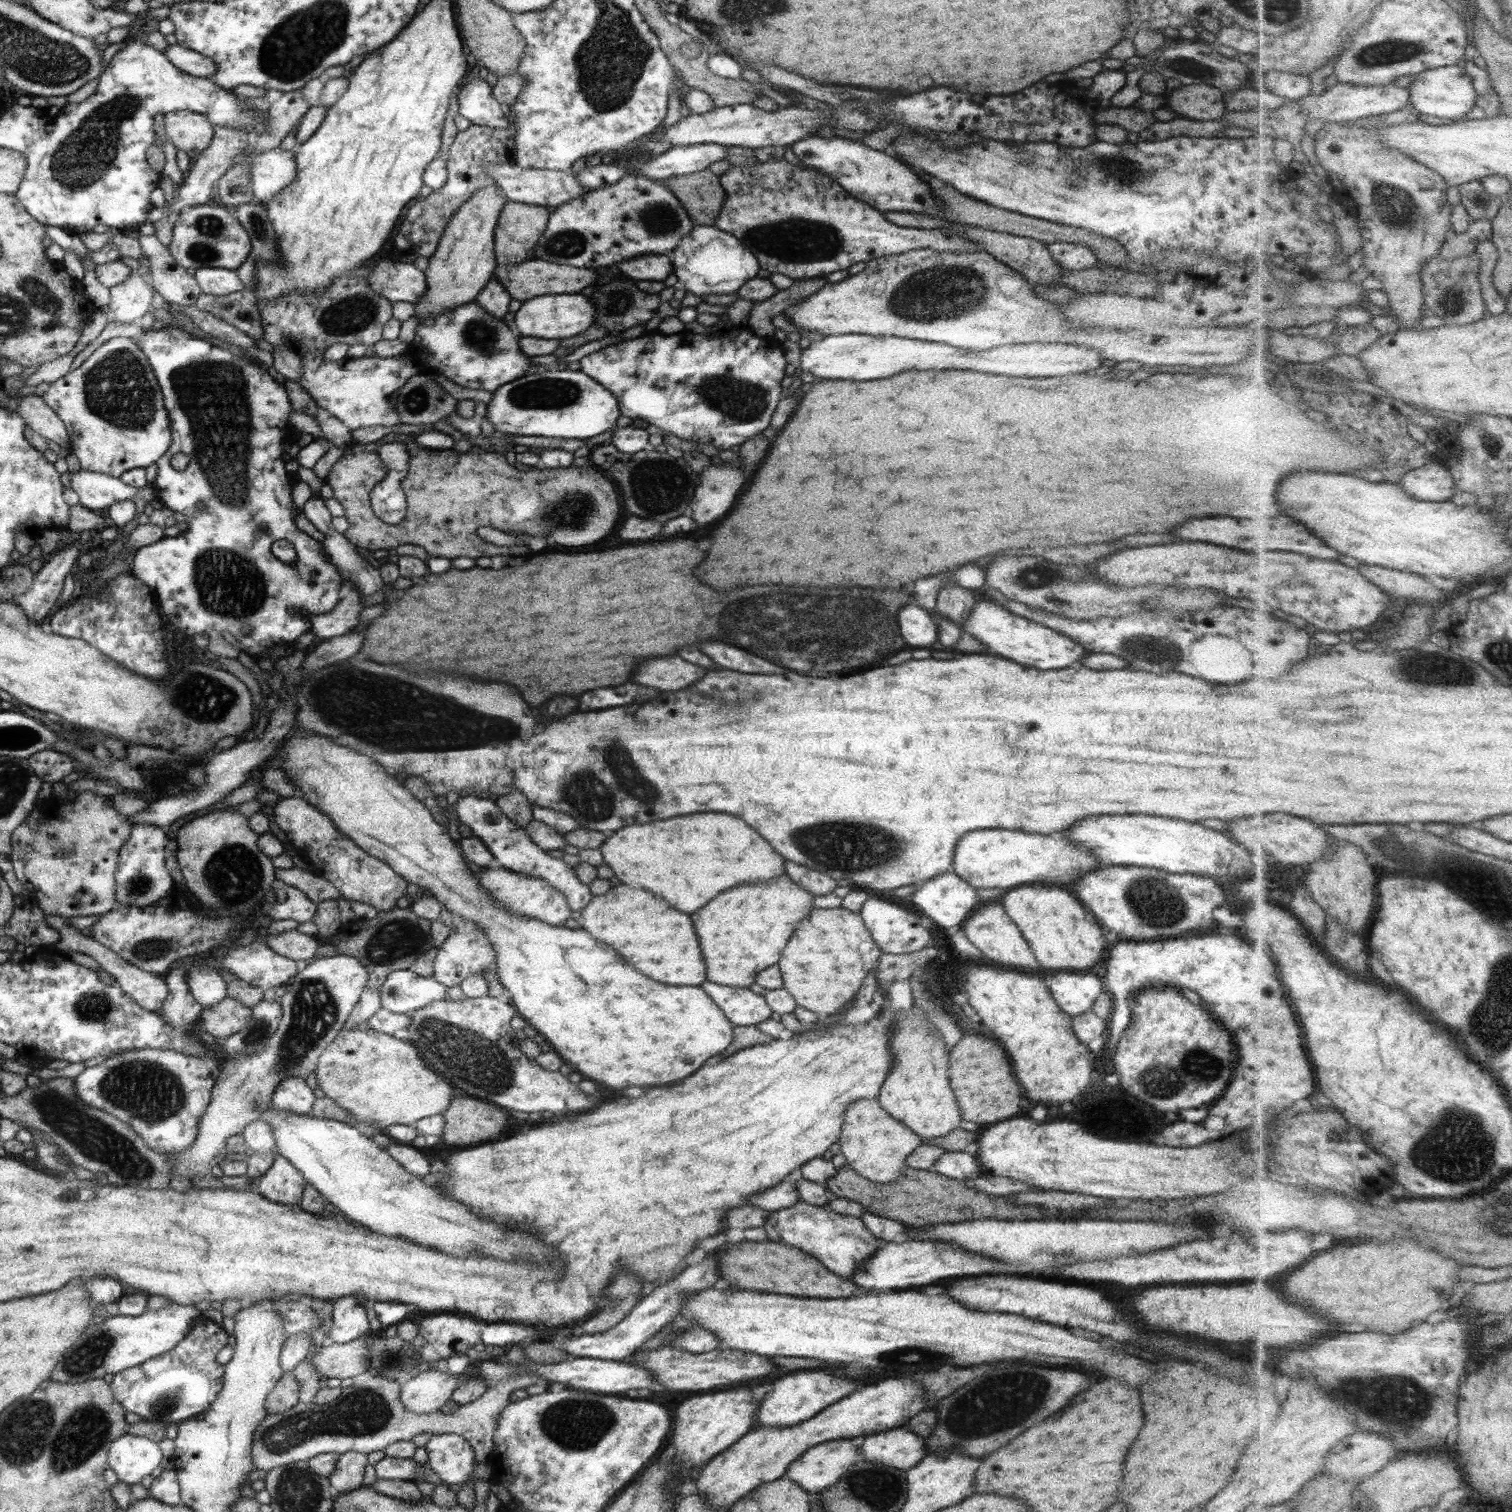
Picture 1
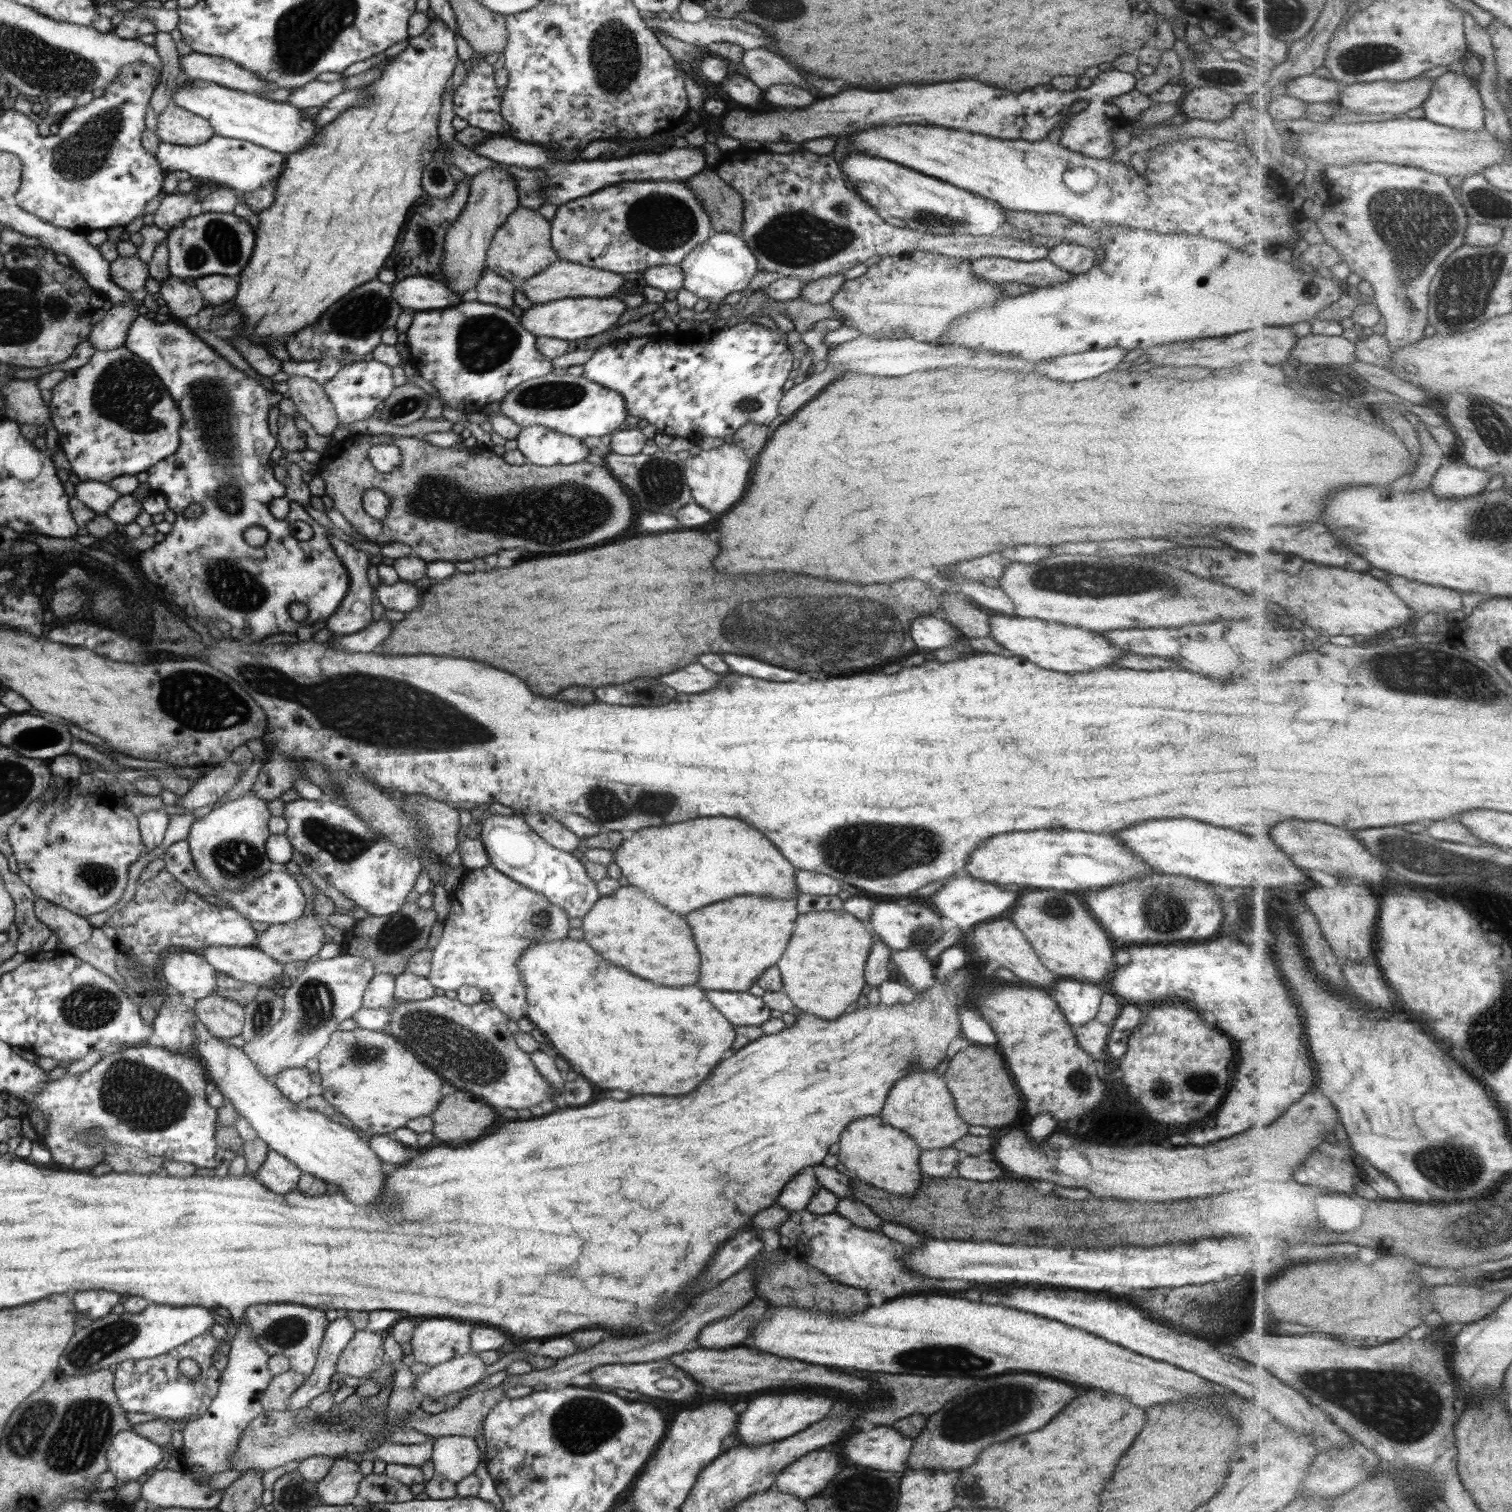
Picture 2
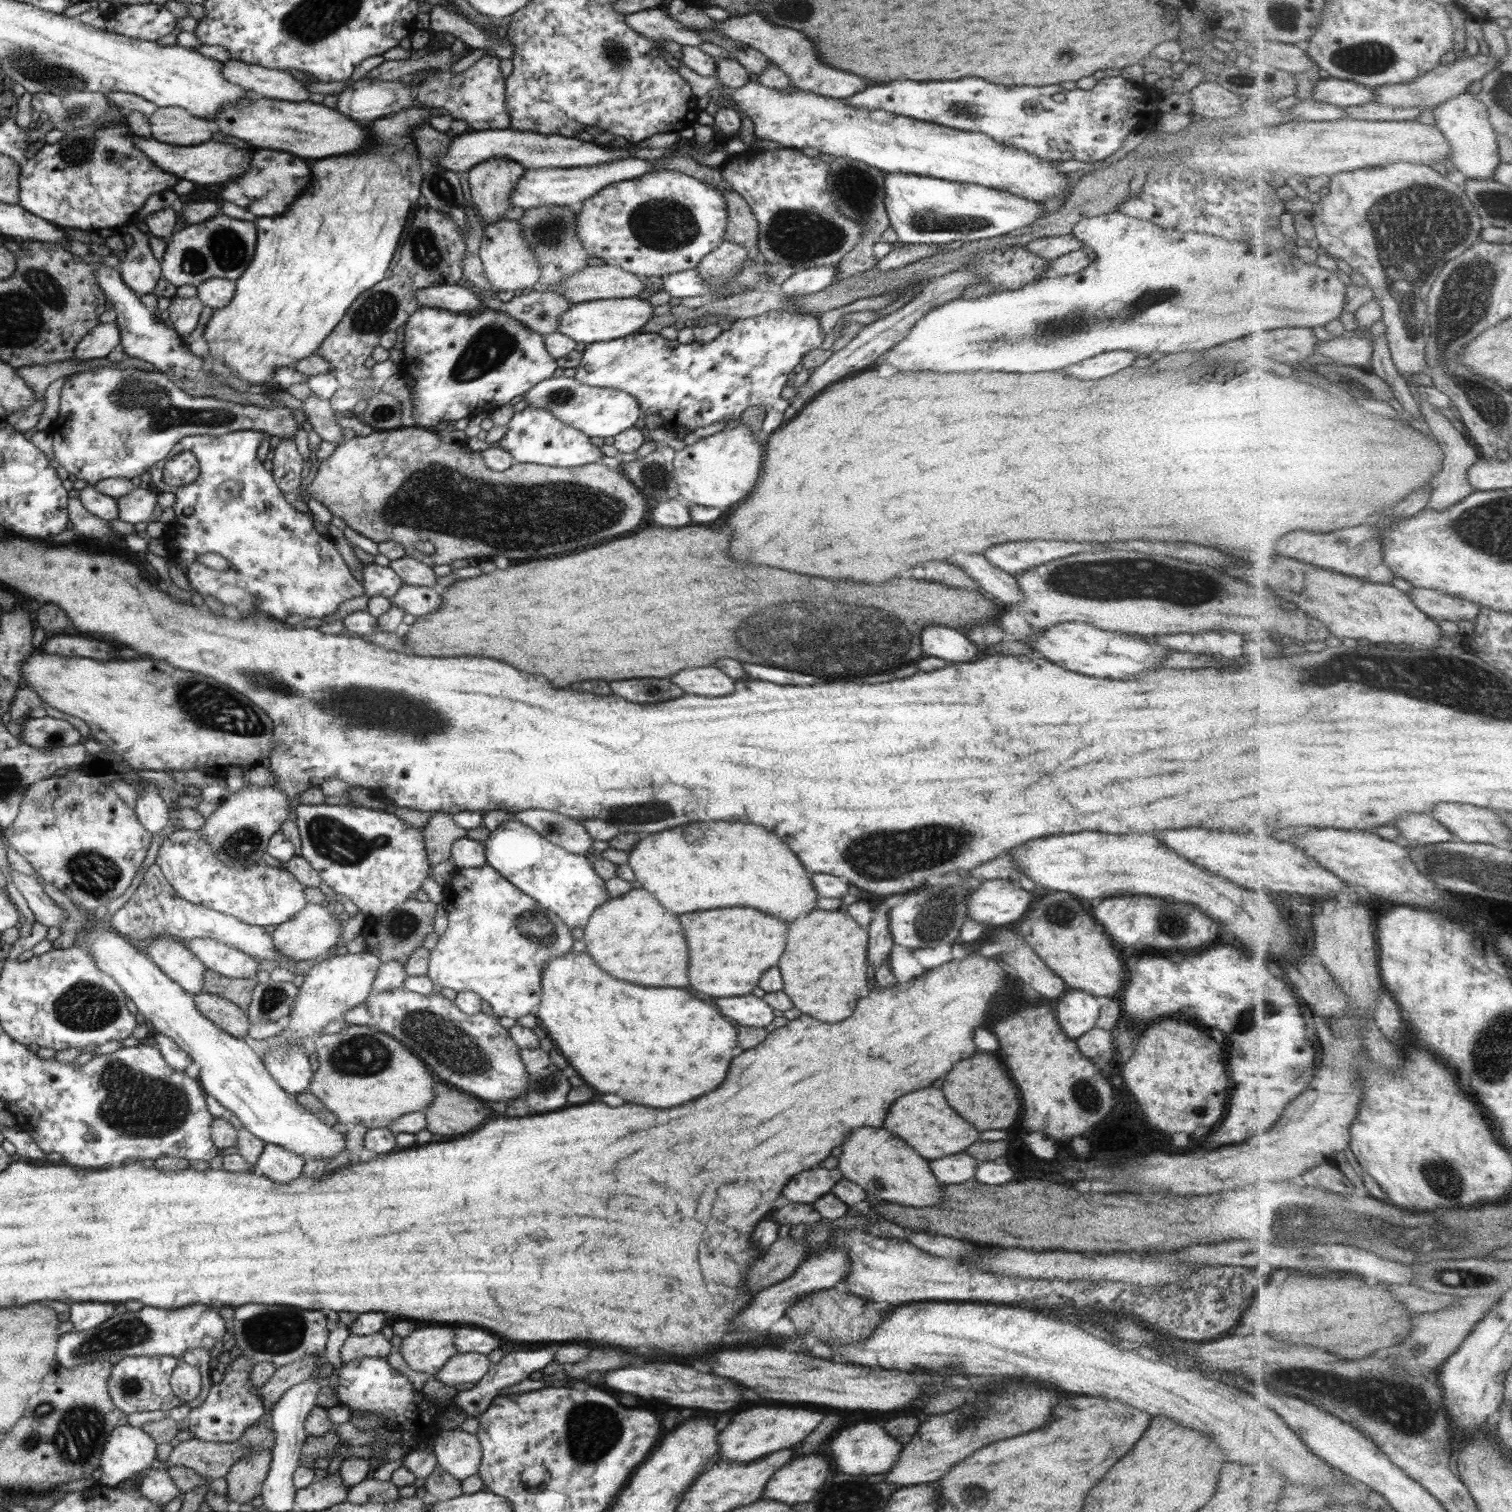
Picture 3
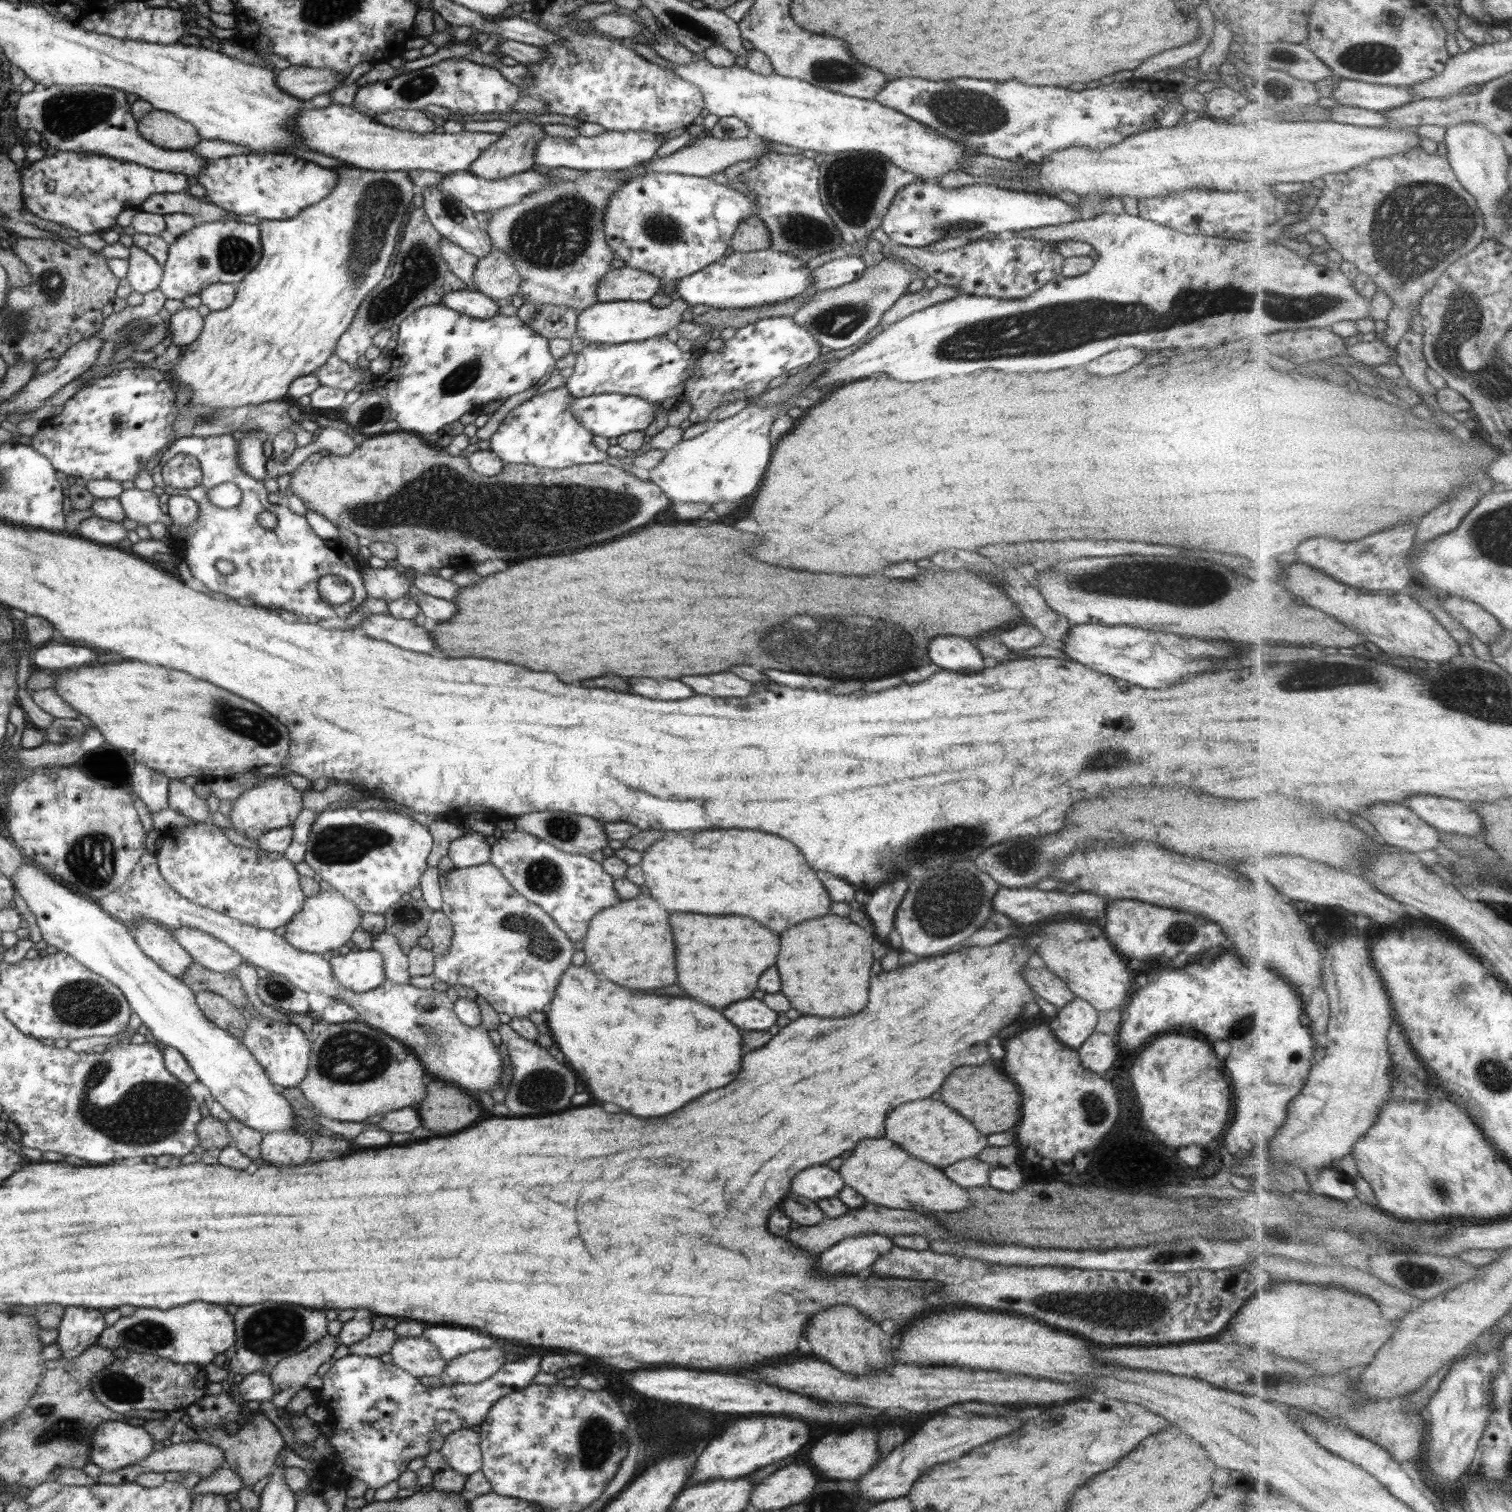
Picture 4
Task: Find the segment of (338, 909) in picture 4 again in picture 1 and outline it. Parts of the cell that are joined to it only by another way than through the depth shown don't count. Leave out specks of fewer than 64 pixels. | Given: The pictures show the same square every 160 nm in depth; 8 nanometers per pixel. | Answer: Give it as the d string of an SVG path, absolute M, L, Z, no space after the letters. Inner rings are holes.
M298 929L270 935L264 941L280 956L286 956L289 960L294 961L306 961L308 958L312 958L320 944L312 938L312 935L306 936Z

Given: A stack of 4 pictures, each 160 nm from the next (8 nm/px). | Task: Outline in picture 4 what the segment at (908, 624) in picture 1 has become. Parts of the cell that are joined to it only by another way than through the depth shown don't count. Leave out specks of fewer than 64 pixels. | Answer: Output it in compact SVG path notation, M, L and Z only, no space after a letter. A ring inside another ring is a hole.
M936 636L928 644L928 658L946 670L956 672L980 672L992 662L986 660L982 653L960 636Z

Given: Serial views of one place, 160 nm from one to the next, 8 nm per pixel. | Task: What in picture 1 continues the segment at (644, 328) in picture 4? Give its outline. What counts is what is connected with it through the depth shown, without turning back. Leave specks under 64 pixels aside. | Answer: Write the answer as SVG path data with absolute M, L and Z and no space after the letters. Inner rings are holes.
M582 293L535 296L522 302L514 314L514 322L521 336L544 338L545 340L562 340L574 337L590 328L596 316L594 303Z

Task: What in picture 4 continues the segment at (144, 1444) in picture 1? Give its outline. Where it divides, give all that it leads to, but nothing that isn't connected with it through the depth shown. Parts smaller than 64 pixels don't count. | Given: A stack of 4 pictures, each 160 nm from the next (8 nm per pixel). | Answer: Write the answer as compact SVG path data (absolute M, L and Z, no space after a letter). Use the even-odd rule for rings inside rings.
M128 1421L102 1423L91 1443L91 1462L104 1472L114 1472L139 1463L154 1451L154 1440L143 1426L134 1426Z

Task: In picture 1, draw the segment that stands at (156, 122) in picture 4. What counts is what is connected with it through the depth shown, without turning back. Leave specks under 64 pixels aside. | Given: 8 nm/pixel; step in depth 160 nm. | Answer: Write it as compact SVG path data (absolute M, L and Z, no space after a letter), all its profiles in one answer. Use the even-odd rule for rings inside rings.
M179 110L165 113L164 118L168 140L191 158L211 147L215 129L207 115Z

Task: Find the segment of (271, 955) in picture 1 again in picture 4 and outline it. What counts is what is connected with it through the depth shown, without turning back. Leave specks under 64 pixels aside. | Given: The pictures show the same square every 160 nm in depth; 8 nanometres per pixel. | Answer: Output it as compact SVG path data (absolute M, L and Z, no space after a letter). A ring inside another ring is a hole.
M182 927L172 930L174 937L188 953L194 962L212 972L234 972L236 967L244 963L243 957L215 936L200 932L194 928Z

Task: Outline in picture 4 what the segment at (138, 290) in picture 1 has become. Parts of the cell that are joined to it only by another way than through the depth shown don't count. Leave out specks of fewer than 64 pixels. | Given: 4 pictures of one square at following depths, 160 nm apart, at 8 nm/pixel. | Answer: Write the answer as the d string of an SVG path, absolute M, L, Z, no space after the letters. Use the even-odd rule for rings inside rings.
M93 335L91 339L80 341L74 347L71 347L60 359L54 369L33 377L22 388L18 395L8 402L8 407L3 412L9 414L10 412L33 412L44 406L44 400L48 400L60 388L64 388L66 384L80 378L80 376L96 365L98 355L104 346L104 341L100 336Z

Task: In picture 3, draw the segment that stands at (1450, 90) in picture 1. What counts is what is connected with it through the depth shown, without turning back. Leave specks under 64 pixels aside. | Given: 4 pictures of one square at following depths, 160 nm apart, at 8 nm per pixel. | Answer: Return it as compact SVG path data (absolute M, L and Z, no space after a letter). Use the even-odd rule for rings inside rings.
M1465 92L1434 108L1436 124L1452 142L1452 161L1467 178L1494 179L1499 164L1504 163L1500 154L1500 137L1491 119L1489 108L1478 100L1476 94Z

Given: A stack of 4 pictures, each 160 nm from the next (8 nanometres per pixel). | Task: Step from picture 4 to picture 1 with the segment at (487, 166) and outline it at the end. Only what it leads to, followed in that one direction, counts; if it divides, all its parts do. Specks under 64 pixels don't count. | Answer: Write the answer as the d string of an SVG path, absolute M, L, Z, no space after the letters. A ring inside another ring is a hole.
M496 184L477 190L465 202L444 229L438 248L429 258L425 271L427 289L414 304L414 316L425 321L445 310L475 302L480 291L493 278L497 260L495 257L494 229L504 203L508 202Z

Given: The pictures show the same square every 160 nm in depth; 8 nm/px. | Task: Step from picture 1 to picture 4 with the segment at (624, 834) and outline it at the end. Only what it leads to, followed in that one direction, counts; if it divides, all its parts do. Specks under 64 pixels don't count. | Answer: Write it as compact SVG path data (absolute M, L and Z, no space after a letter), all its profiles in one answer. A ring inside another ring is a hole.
M700 830L700 832L672 832L662 831L662 838L654 842L646 852L642 855L640 861L640 868L644 871L644 879L646 879L645 885L650 890L650 894L660 900L664 904L664 908L668 912L696 912L696 914L742 914L742 916L750 916L754 920L758 920L760 924L776 930L776 932L784 932L786 928L794 926L794 924L800 924L804 920L810 920L810 918L818 918L818 916L824 916L824 914L830 913L831 904L833 900L830 898L828 891L825 889L823 882L818 879L816 871L810 868L805 856L798 852L798 848L794 844L790 844L788 840L780 838L780 836L772 836L772 834L766 834L766 832L754 832L754 830Z

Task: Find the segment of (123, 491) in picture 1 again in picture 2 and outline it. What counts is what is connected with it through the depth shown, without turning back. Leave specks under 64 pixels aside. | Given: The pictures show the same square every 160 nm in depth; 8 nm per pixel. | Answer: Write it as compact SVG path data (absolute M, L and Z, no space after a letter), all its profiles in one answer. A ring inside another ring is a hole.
M80 481L75 487L75 497L98 515L106 514L121 495L112 486L102 482Z

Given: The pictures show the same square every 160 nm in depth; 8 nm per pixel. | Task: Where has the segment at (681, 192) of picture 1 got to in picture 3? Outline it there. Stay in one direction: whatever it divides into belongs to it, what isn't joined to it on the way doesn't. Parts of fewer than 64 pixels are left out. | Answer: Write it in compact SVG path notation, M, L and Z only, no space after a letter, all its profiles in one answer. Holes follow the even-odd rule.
M715 187L726 201L727 234L726 241L741 244L749 250L749 258L754 261L764 261L757 249L759 224L743 196L736 191Z

